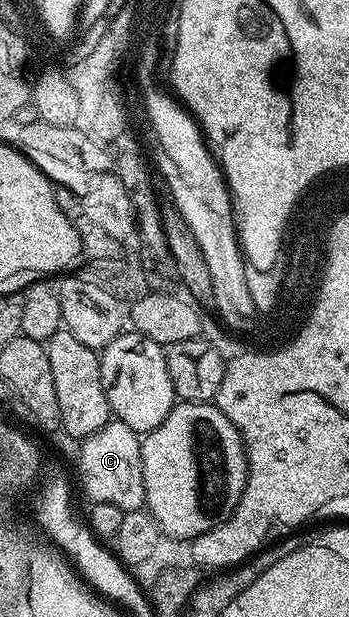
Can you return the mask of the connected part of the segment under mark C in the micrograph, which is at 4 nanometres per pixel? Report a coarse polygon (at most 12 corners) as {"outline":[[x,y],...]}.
{"outline":[[111,420],[81,439],[91,503],[141,511],[142,438]]}

